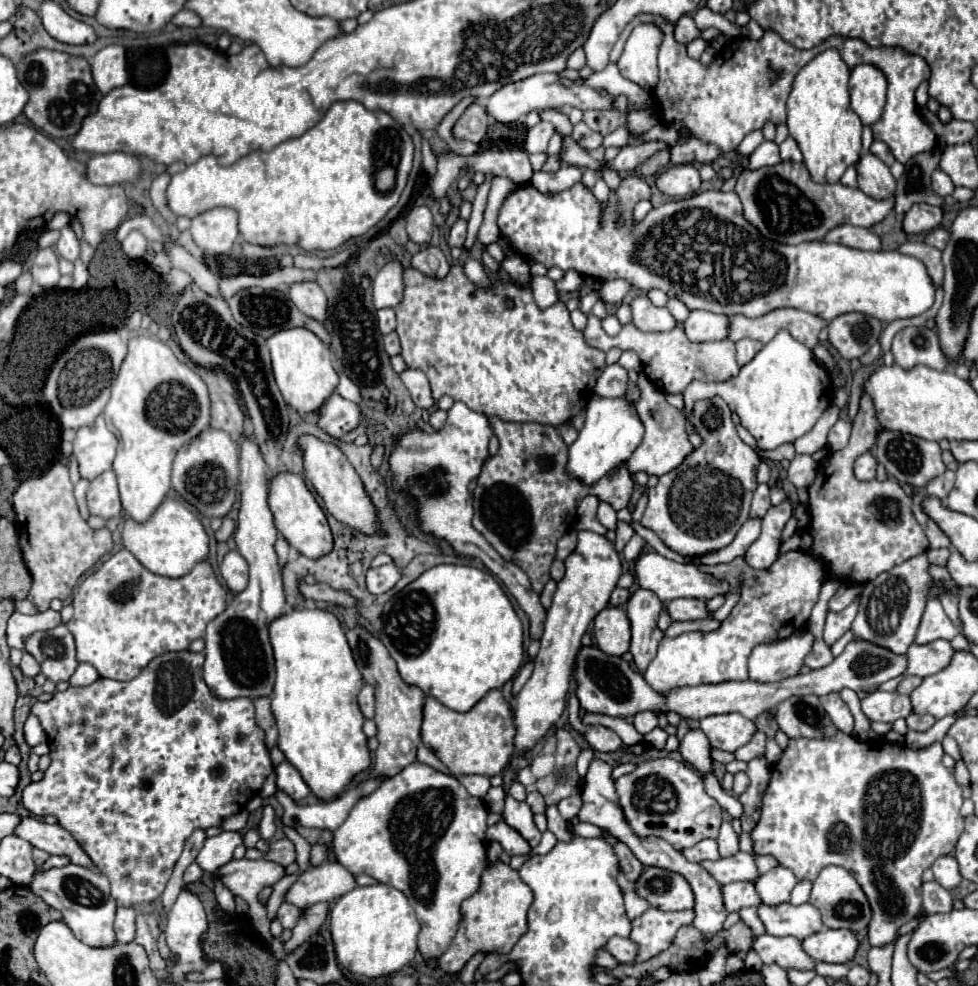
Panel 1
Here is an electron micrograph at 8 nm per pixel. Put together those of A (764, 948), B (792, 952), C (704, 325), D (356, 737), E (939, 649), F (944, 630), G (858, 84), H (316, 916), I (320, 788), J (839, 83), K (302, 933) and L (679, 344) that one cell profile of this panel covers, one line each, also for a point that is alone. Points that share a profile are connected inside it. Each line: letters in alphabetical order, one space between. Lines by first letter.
A B
C
D I
E
F
G
H K
J
L

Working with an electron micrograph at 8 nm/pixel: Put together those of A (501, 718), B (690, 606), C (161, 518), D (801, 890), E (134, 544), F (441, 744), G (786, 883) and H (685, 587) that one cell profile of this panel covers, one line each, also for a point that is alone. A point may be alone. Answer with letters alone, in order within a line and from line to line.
A F
B
C E
D
G
H

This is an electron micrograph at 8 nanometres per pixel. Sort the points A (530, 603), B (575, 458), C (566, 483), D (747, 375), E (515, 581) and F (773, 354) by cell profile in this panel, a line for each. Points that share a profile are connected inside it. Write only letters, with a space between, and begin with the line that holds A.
A E
B
C
D F

